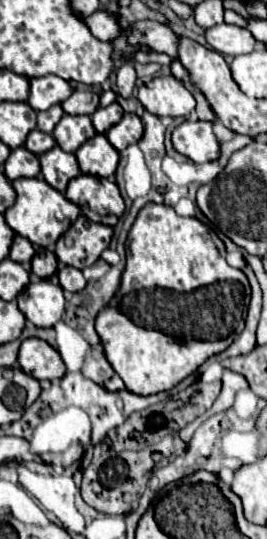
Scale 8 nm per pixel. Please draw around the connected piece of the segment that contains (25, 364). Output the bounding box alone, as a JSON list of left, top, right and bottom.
[19,338,65,380]

